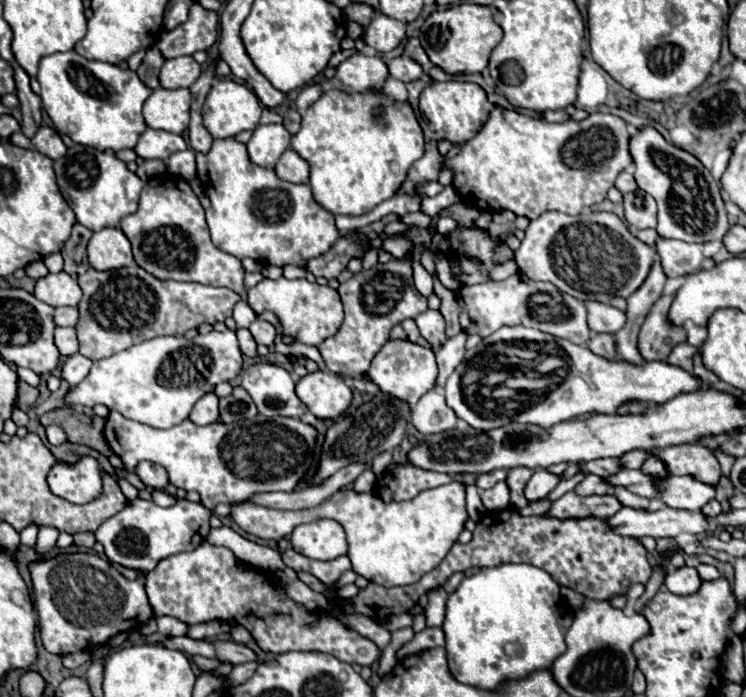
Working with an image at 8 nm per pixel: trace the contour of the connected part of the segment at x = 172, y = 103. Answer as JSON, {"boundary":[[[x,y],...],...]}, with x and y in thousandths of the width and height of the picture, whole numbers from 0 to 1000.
{"boundary":[[[212,125],[193,148],[193,171],[204,185],[244,191],[255,176],[255,128]]]}

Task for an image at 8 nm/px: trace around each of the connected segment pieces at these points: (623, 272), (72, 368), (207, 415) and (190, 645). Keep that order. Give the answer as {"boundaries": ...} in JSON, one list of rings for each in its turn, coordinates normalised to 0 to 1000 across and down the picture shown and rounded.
{"boundaries":[[[[732,303],[710,317],[689,372],[694,386],[716,403],[737,403],[777,432],[815,435],[826,423],[845,426],[861,409],[879,360],[853,343],[823,306],[788,303],[764,311]]],[[[102,506],[102,509],[86,512],[80,529],[83,529],[83,541],[86,541],[91,549],[102,552],[102,549],[107,549],[107,547],[118,538],[118,532],[123,529],[123,518],[121,518],[118,512]]],[[[276,564],[268,570],[268,575],[260,581],[255,601],[263,610],[282,610],[295,601],[295,587],[292,587],[292,570],[290,564]]],[[[231,914],[220,925],[228,931],[241,931],[241,934],[257,937],[257,940],[271,940],[271,943],[282,943],[282,945],[290,943],[290,931],[284,928],[284,923],[276,923],[276,920],[260,920],[252,914]]]]}

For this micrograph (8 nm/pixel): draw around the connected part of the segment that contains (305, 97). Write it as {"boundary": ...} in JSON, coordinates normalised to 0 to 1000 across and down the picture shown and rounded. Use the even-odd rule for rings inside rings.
{"boundary":[[[421,119],[417,123],[410,123],[402,132],[399,139],[394,145],[394,154],[406,162],[413,152],[428,142],[433,132],[433,125],[428,119]]]}

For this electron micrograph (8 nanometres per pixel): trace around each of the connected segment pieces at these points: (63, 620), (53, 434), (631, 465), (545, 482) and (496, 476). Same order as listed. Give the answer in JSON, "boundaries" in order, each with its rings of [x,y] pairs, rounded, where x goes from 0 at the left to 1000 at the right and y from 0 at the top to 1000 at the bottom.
{"boundaries":[[[[80,793],[70,802],[43,805],[38,816],[48,851],[54,914],[67,937],[91,940],[121,925],[139,925],[150,911],[182,902],[206,882],[193,851],[193,828],[172,834],[129,793]]],[[[64,610],[64,613],[62,613],[62,627],[64,627],[64,633],[67,633],[70,638],[80,638],[80,636],[88,633],[88,621],[86,621],[83,613],[78,613],[78,610]]],[[[858,644],[842,647],[842,650],[836,650],[831,656],[831,661],[834,661],[834,667],[839,673],[858,673],[858,664],[863,664],[863,659],[869,659],[869,650],[866,647],[858,647]]],[[[718,673],[718,679],[710,684],[705,702],[702,702],[702,710],[708,719],[716,719],[716,716],[729,716],[737,704],[745,702],[745,696],[753,690],[751,681],[743,681],[732,673]]],[[[657,676],[657,679],[646,679],[638,684],[638,699],[643,702],[654,702],[654,699],[662,699],[665,693],[670,690],[678,690],[681,687],[681,676]]]]}

